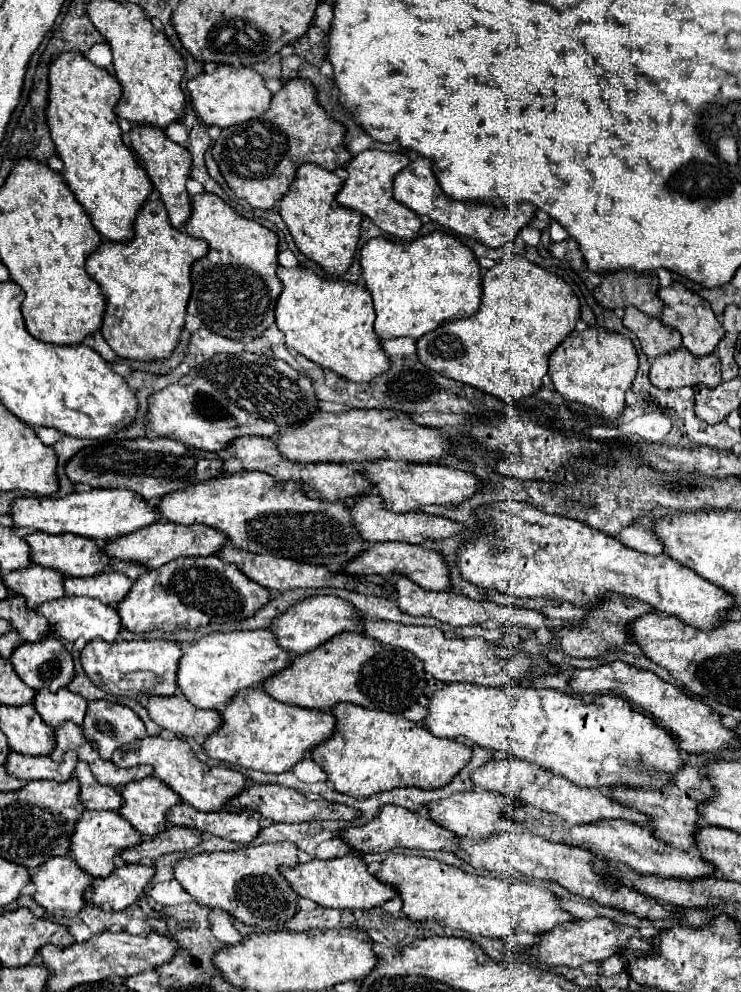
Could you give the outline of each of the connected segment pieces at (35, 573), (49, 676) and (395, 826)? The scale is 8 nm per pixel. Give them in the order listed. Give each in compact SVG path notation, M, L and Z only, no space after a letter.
M31 566L25 570L15 570L9 574L3 574L7 588L11 588L15 594L25 596L27 608L41 606L45 602L65 598L63 580L65 576L59 570L47 570L43 566Z
M51 636L45 638L45 640L41 640L41 642L23 642L11 654L11 664L13 664L13 670L17 672L17 676L27 686L31 686L33 690L49 688L51 692L57 692L59 688L67 688L69 682L75 676L75 668L73 668L71 654L65 650L65 646L63 646L61 640L51 638Z
M385 806L375 820L365 826L355 826L345 830L345 840L351 848L359 852L387 852L391 848L411 848L411 850L451 850L457 846L457 836L443 826L437 826L433 820L419 816L401 806Z

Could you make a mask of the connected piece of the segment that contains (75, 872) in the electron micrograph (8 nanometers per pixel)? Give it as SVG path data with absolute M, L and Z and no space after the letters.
M57 856L41 864L33 874L33 884L37 888L33 898L49 912L67 912L67 918L73 918L85 906L83 894L91 882L93 876L83 874L69 856Z

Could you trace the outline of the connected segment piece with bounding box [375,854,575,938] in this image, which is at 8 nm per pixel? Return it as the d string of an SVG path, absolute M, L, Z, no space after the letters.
M389 854L375 876L397 888L407 918L439 922L441 926L465 930L475 936L505 938L519 932L543 934L563 922L575 922L575 916L563 910L555 894L543 886L519 882L515 878L475 876L439 860L427 860L425 856Z

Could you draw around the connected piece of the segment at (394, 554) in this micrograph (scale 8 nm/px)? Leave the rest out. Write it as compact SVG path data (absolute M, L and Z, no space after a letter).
M371 542L369 548L349 562L347 570L357 576L367 576L367 574L403 574L411 578L415 584L423 586L425 590L435 590L435 592L445 592L451 588L451 576L449 568L445 564L445 558L435 552L427 550L423 546L413 546L413 544L401 544L401 542Z

